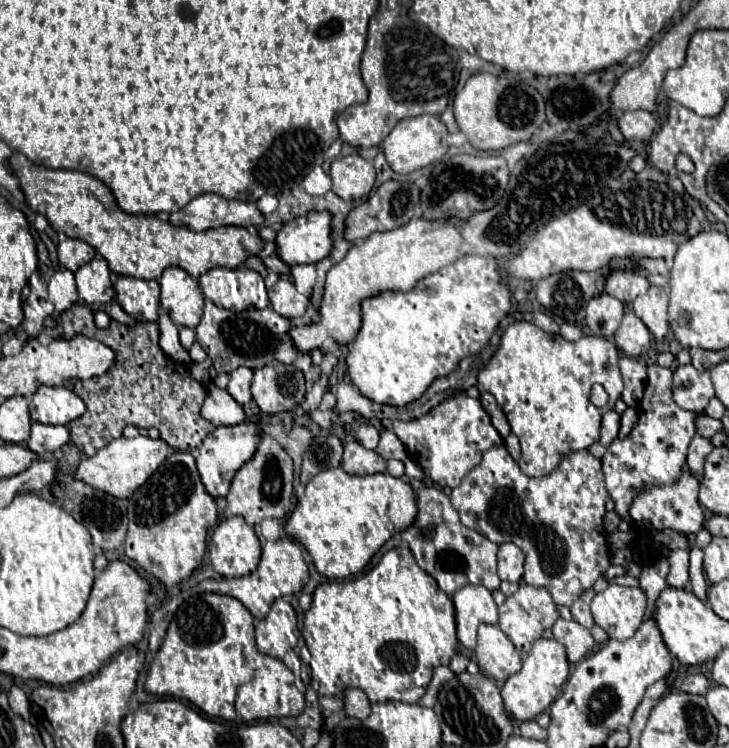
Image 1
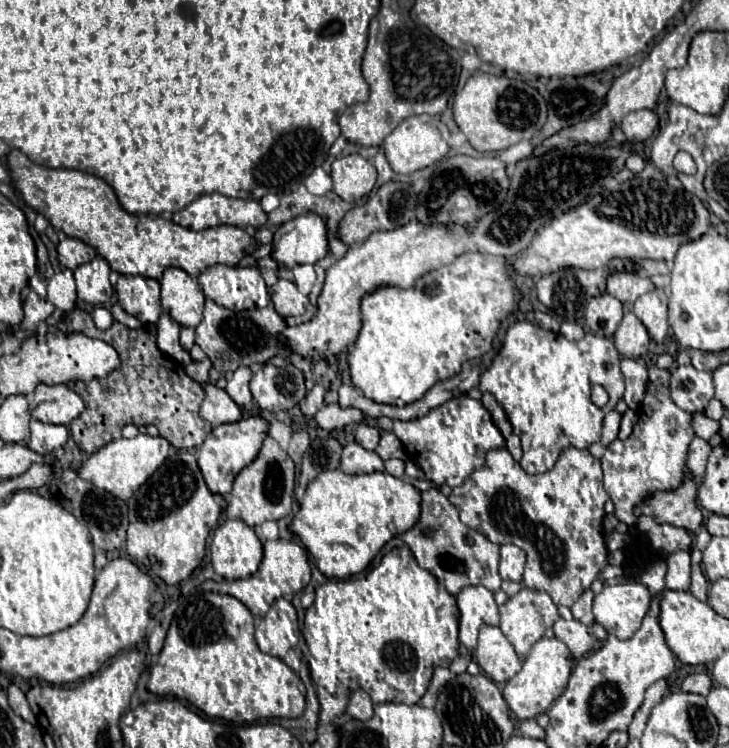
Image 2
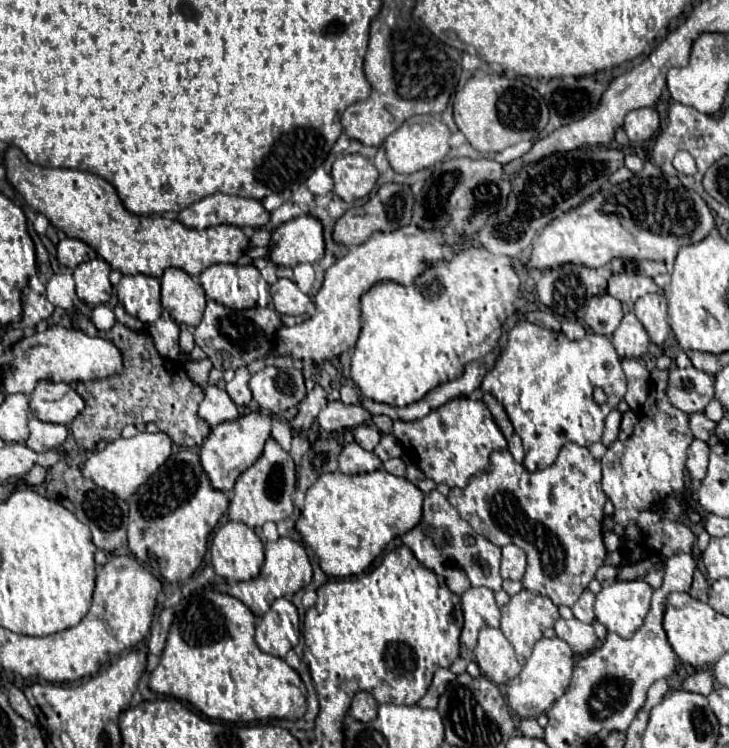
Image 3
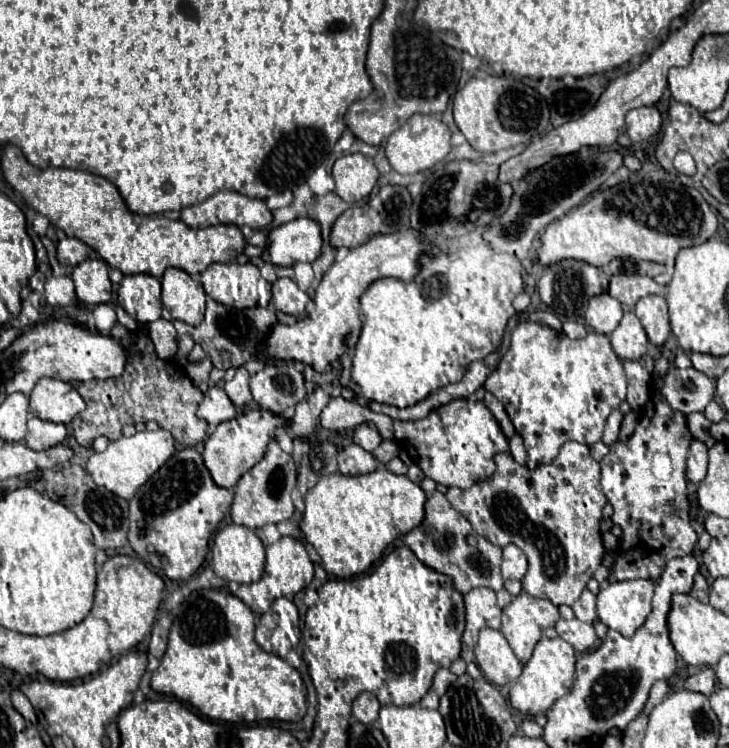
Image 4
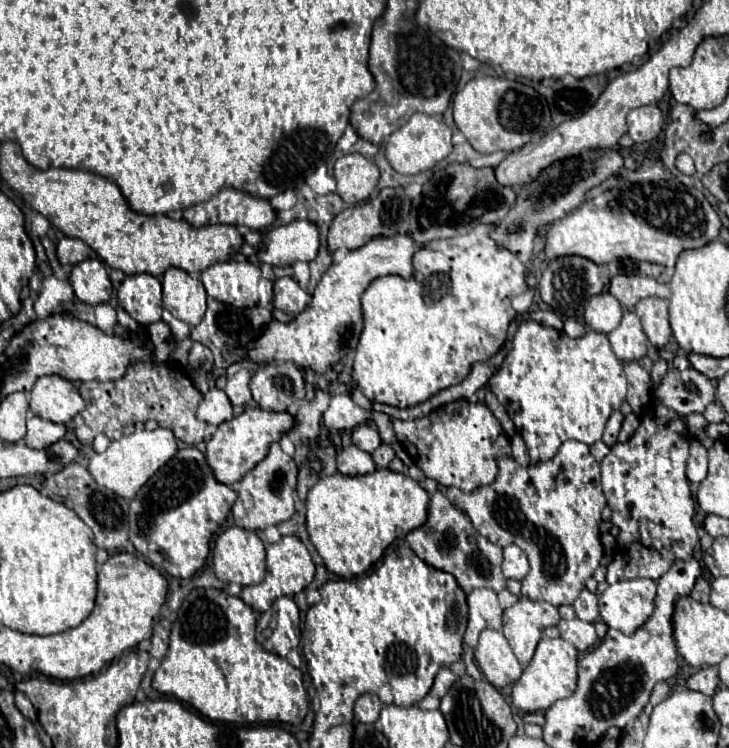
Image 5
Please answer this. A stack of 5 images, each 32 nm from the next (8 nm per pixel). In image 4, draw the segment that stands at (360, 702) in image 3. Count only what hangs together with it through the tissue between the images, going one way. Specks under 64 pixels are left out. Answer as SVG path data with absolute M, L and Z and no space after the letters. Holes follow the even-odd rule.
M364 692L354 700L354 708L352 708L352 716L364 724L370 724L372 720L376 720L380 712L380 702L374 694Z

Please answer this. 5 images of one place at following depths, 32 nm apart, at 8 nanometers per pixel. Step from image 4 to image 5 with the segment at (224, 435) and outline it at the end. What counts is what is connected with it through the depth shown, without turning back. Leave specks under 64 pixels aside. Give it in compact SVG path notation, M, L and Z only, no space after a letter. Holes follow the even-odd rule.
M246 408L242 414L218 426L216 434L206 444L206 458L212 466L216 478L228 486L238 484L244 478L244 472L250 472L264 456L272 442L278 442L282 434L298 426L298 420L288 412L272 412L262 408Z

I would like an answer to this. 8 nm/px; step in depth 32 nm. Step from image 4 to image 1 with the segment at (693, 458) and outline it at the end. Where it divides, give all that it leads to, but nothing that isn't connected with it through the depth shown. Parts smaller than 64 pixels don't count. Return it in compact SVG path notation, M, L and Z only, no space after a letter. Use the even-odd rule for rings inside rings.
M694 436L692 444L690 444L690 450L688 450L688 470L694 474L694 476L702 476L704 472L704 460L706 456L712 452L712 444L710 440L702 438L702 436Z

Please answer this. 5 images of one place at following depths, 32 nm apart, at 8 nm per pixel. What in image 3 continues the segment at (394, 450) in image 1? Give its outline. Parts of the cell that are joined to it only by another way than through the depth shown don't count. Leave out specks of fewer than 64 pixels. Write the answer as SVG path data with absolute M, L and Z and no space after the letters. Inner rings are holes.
M388 434L388 436L382 436L380 444L374 448L374 454L382 462L386 462L390 458L400 458L402 456L402 446L400 446L400 442L392 434Z

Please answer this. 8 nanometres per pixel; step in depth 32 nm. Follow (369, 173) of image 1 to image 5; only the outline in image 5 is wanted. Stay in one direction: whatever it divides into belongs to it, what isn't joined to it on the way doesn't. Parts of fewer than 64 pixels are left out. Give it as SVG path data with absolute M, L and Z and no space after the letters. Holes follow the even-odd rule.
M346 154L340 156L334 164L334 180L338 186L338 194L348 204L358 204L370 198L374 188L378 186L380 172L372 158L364 158L362 154Z

